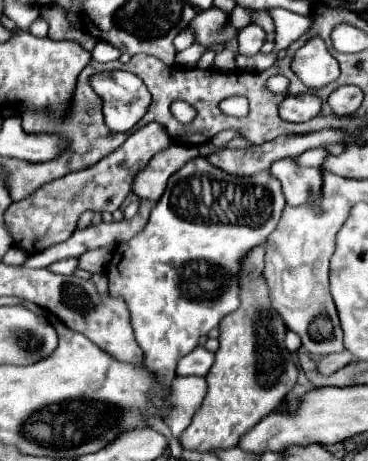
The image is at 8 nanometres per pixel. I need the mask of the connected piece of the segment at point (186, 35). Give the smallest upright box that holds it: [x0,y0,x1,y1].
[174,27,194,52]

